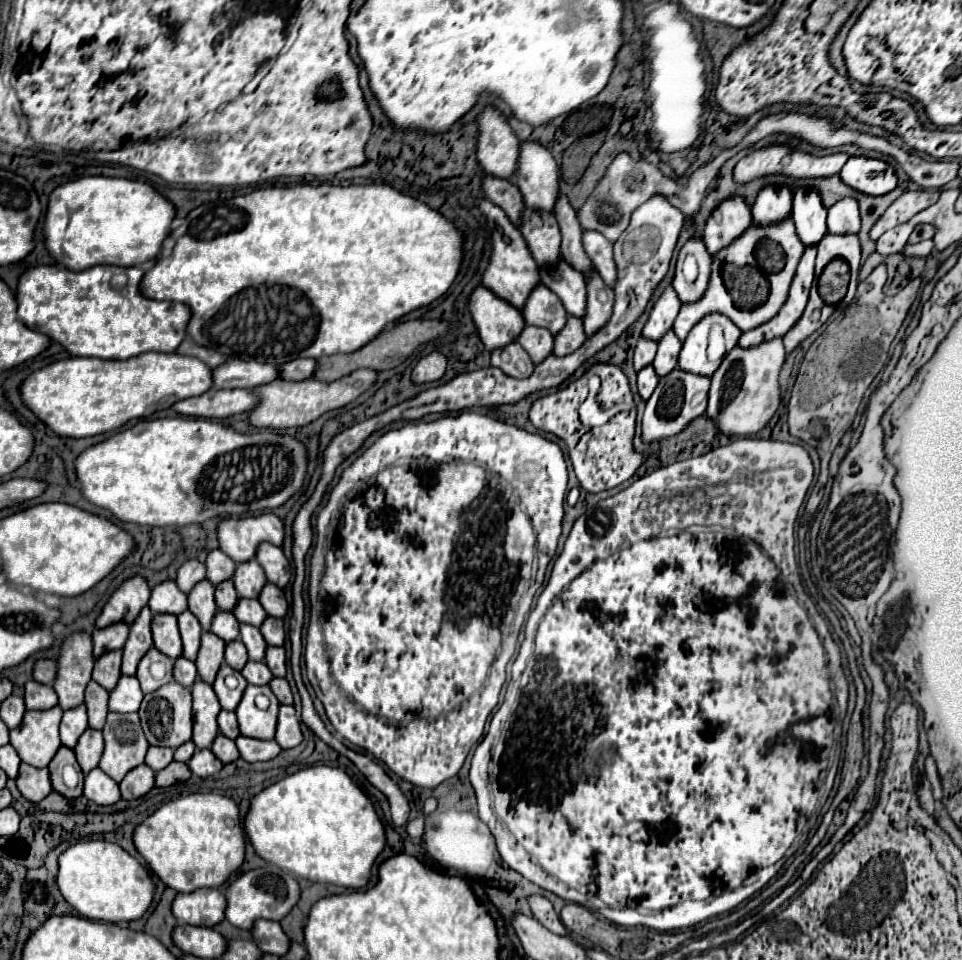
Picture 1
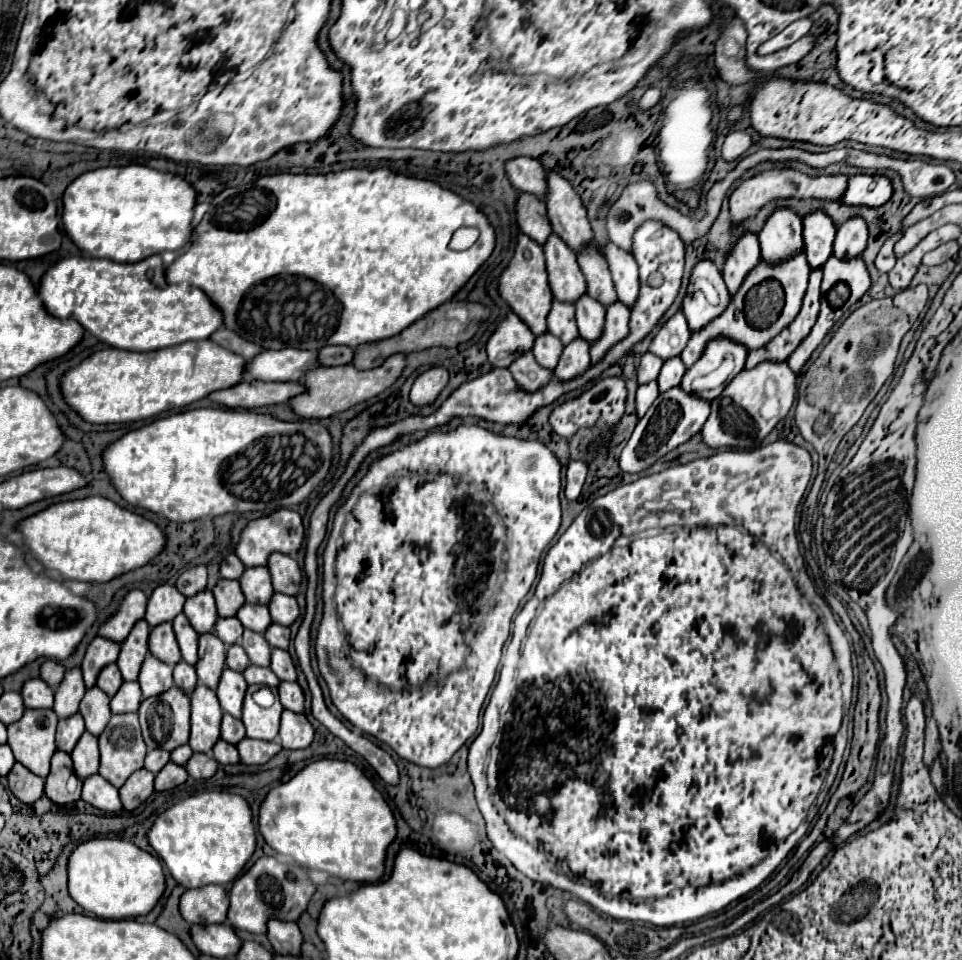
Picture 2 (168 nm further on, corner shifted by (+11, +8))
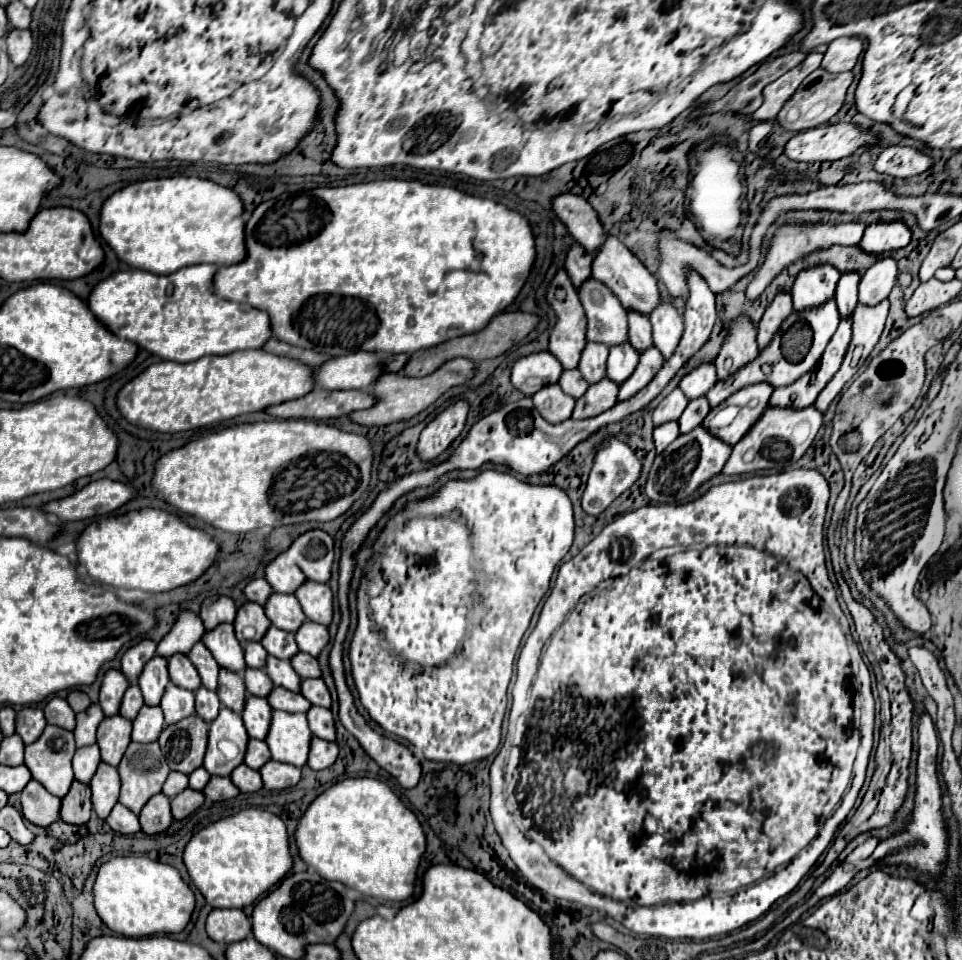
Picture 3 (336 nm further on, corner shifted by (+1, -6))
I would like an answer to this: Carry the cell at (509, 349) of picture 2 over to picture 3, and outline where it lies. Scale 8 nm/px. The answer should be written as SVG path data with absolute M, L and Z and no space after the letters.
M538 351L520 357L512 365L510 381L524 395L534 395L540 387L556 383L562 373L562 365L550 351Z

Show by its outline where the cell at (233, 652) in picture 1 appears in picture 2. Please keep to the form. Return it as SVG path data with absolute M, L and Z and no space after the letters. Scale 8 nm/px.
M232 645L232 647L228 649L228 655L226 655L226 665L228 665L232 671L244 673L246 667L250 665L250 659L248 659L246 651L244 651L240 645Z

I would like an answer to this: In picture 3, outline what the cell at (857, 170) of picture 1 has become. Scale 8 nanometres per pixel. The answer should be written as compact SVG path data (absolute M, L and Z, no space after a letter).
M896 219L896 221L872 221L872 223L868 223L866 229L864 229L862 245L860 245L860 247L862 247L864 251L868 251L868 253L880 255L880 253L888 253L890 249L900 249L900 247L904 247L908 241L910 241L910 229L908 229L900 219Z

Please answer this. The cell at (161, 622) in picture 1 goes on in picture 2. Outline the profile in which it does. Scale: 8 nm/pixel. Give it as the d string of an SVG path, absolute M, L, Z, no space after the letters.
M158 625L158 629L152 629L152 633L150 633L150 653L156 659L160 659L162 663L168 663L168 665L176 665L176 663L182 661L172 625Z

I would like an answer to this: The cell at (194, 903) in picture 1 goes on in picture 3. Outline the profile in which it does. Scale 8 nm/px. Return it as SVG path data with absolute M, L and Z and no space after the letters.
M212 909L206 917L206 933L218 943L234 943L250 935L250 919L240 909Z

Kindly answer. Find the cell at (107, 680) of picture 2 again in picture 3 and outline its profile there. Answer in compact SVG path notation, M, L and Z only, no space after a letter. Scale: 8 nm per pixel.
M130 685L124 693L124 699L120 703L120 715L126 717L126 719L134 719L140 711L140 707L144 705L144 699L142 699L142 693L140 693L140 687L138 685Z

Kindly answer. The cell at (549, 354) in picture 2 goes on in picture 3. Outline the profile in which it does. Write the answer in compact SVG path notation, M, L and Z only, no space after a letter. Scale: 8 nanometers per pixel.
M564 369L560 379L558 379L558 385L562 387L564 393L572 395L574 399L578 399L586 391L586 387L588 387L588 383L584 381L584 377L580 375L578 369Z

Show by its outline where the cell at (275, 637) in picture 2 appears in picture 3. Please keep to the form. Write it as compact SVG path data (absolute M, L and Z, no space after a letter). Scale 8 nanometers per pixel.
M296 653L292 659L290 659L290 665L292 665L292 669L302 677L302 679L306 679L306 677L320 677L320 667L318 667L318 661L312 657L312 655L308 655L308 653Z

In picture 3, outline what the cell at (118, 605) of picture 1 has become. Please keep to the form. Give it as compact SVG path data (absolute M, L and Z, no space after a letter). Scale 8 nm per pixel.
M142 639L140 643L136 643L134 647L126 649L120 663L122 663L122 673L132 681L136 683L144 663L156 653L156 643L152 639Z

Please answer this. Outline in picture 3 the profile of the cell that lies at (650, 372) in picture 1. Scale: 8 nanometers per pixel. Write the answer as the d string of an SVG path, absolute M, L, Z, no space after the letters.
M662 423L660 427L654 427L654 445L656 451L662 453L664 447L674 441L674 437L678 435L678 423Z

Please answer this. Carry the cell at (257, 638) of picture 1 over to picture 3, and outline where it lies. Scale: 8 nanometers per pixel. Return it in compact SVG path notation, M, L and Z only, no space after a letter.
M268 655L264 669L266 669L266 673L268 673L268 677L272 679L274 685L286 687L286 689L290 689L290 691L294 691L294 693L300 691L300 681L302 681L302 679L300 679L300 675L292 669L290 661L284 663L282 659L272 659L272 655Z

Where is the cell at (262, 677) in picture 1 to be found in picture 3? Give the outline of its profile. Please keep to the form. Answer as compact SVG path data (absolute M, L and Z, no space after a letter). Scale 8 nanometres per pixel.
M272 687L268 703L272 709L282 709L288 713L306 713L312 707L312 703L308 703L300 693L284 691L284 687Z

